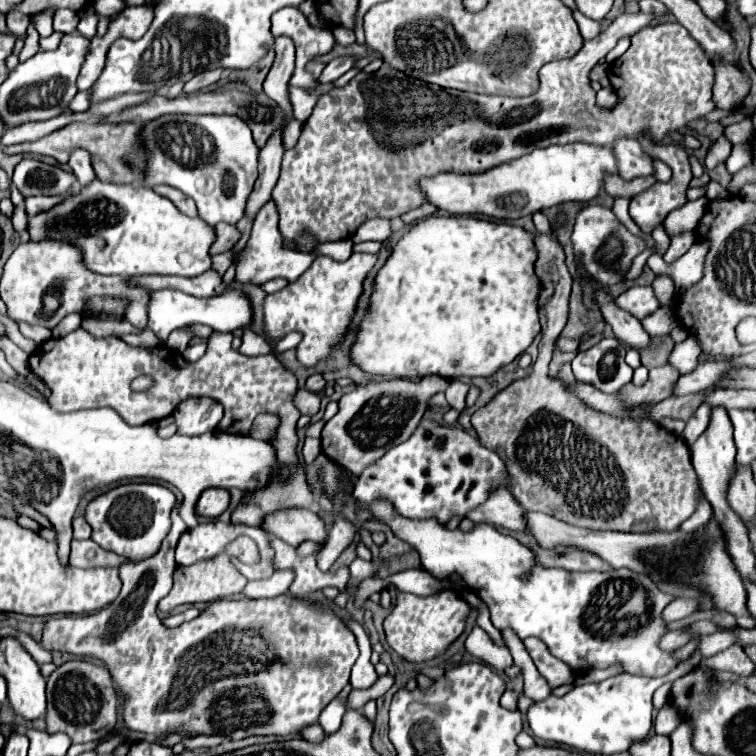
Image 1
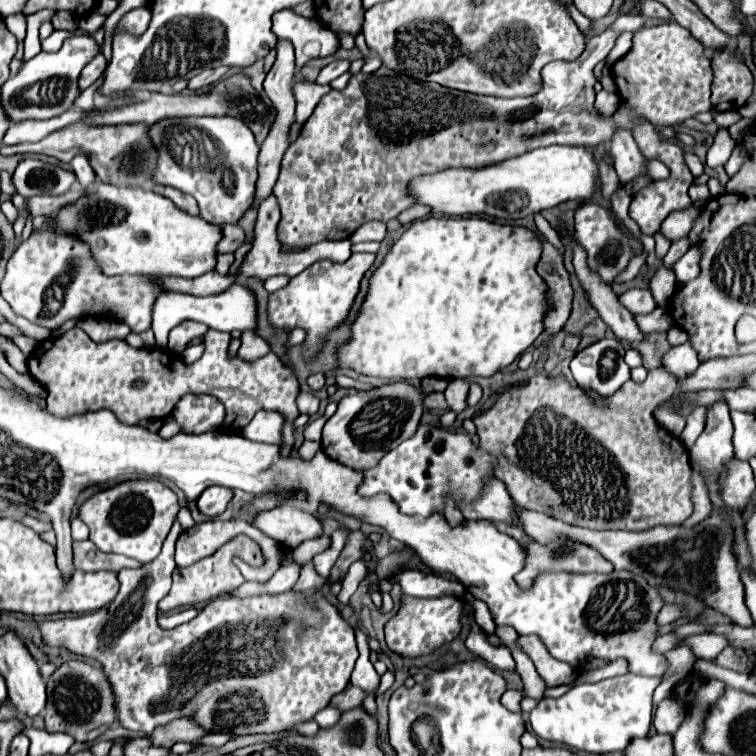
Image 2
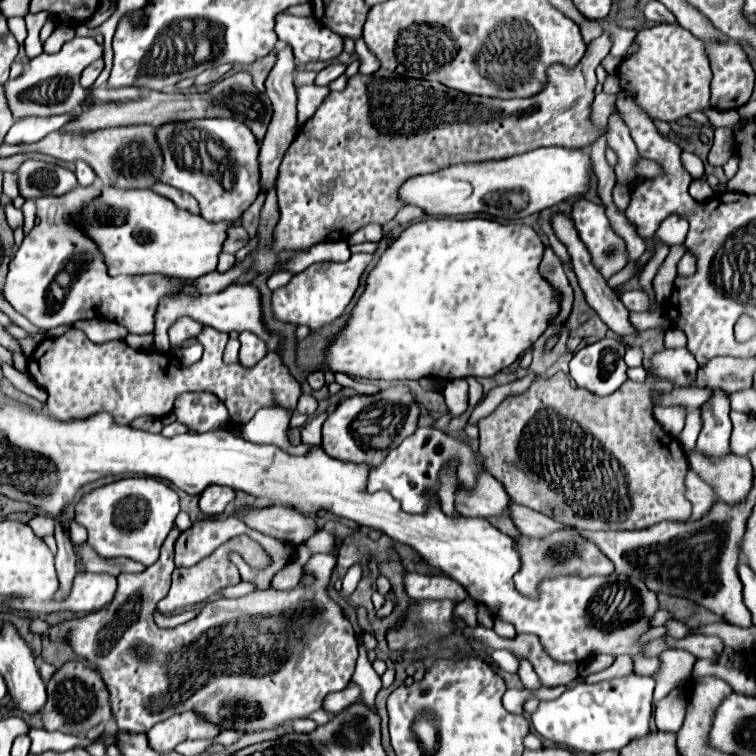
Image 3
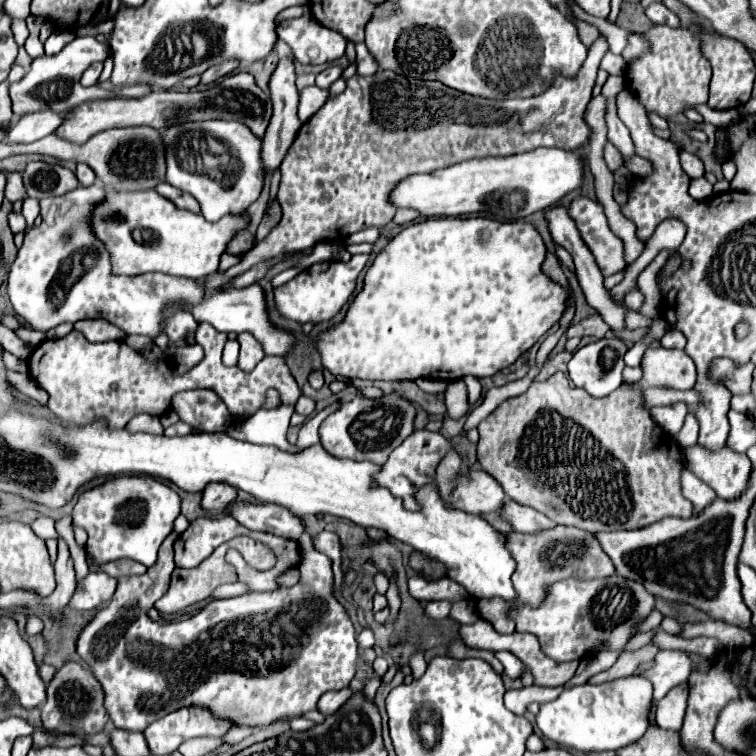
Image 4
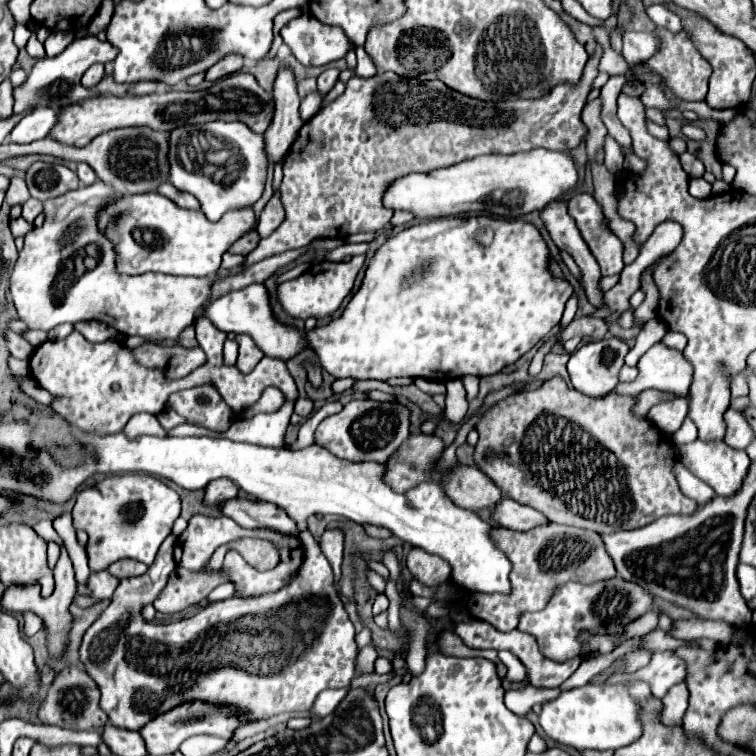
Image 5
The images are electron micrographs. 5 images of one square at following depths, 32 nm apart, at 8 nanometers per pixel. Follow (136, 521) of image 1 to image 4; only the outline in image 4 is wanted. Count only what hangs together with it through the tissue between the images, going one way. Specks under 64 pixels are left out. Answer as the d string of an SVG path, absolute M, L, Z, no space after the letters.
M116 476L104 484L80 494L72 518L74 526L88 532L86 552L92 562L102 566L112 560L132 558L144 566L152 566L158 548L172 532L172 524L180 514L180 496L164 482L152 476Z

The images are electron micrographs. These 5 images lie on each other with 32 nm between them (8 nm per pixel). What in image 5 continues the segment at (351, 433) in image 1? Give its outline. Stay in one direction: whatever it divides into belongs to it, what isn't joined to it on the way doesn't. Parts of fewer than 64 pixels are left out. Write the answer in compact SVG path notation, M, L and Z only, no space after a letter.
M352 400L348 402L340 414L328 416L320 422L314 444L326 448L330 454L350 462L388 462L388 458L402 446L408 438L410 426L410 410L402 404L382 404L376 400Z

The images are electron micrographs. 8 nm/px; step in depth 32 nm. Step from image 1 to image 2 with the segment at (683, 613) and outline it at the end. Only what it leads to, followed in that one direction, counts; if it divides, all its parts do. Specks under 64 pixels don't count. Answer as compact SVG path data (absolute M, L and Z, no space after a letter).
M664 606L664 610L662 610L662 612L658 612L656 622L662 626L662 624L676 622L680 616L682 616L682 608L680 608L680 606Z

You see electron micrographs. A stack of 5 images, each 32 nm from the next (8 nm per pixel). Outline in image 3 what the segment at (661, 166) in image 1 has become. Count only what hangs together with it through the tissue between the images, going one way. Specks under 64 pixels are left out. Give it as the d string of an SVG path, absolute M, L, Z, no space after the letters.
M640 158L637 161L635 170L637 176L642 178L654 178L664 173L662 167L658 163L644 158Z

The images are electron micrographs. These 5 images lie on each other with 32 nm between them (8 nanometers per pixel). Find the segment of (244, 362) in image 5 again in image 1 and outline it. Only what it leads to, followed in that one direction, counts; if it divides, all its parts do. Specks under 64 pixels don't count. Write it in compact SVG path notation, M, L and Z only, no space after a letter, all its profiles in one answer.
M244 330L244 334L242 334L242 346L240 346L240 352L244 356L248 356L248 358L262 356L262 354L268 354L270 350L272 350L270 344L262 336L254 334L252 330Z

